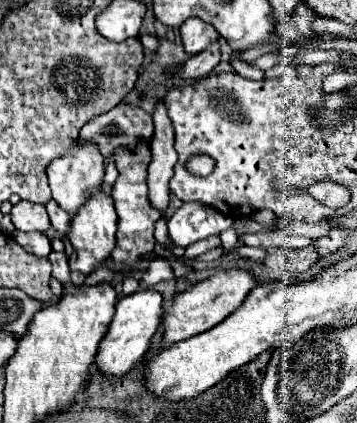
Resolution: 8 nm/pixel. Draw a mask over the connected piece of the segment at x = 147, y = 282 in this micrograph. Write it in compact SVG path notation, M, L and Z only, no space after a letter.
M154 258L154 260L150 260L148 270L142 272L140 286L142 288L152 288L154 284L170 280L170 278L174 278L174 268L170 266L170 262L166 258Z

